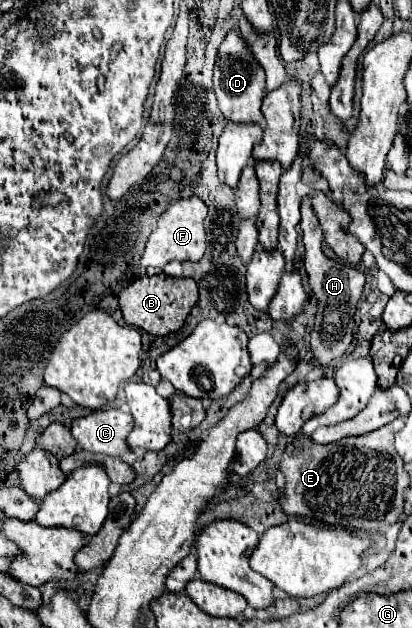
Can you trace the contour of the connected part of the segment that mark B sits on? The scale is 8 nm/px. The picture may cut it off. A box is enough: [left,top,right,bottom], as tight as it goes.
[118,274,198,336]

